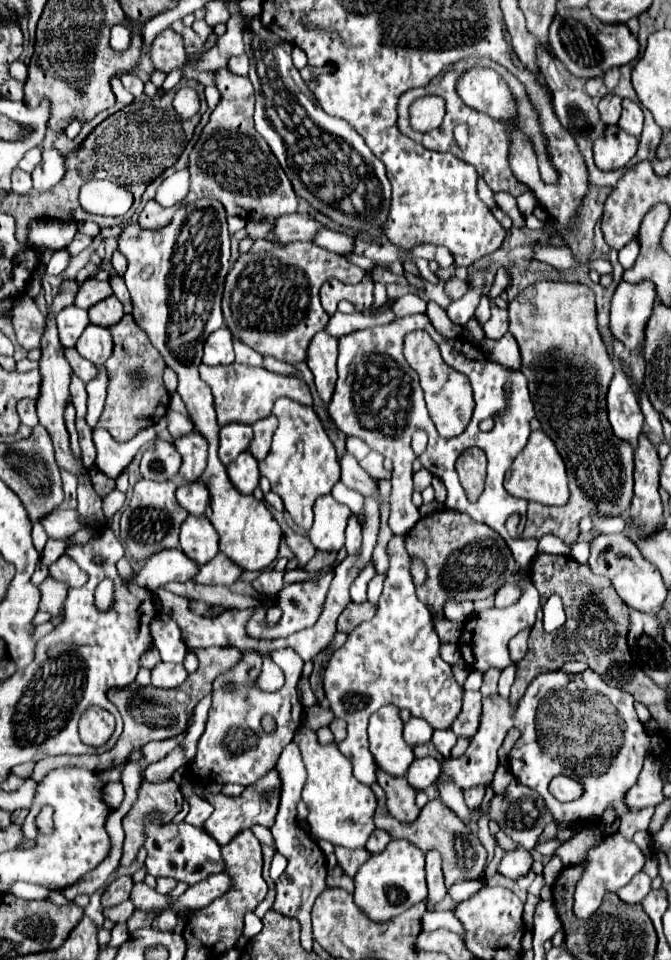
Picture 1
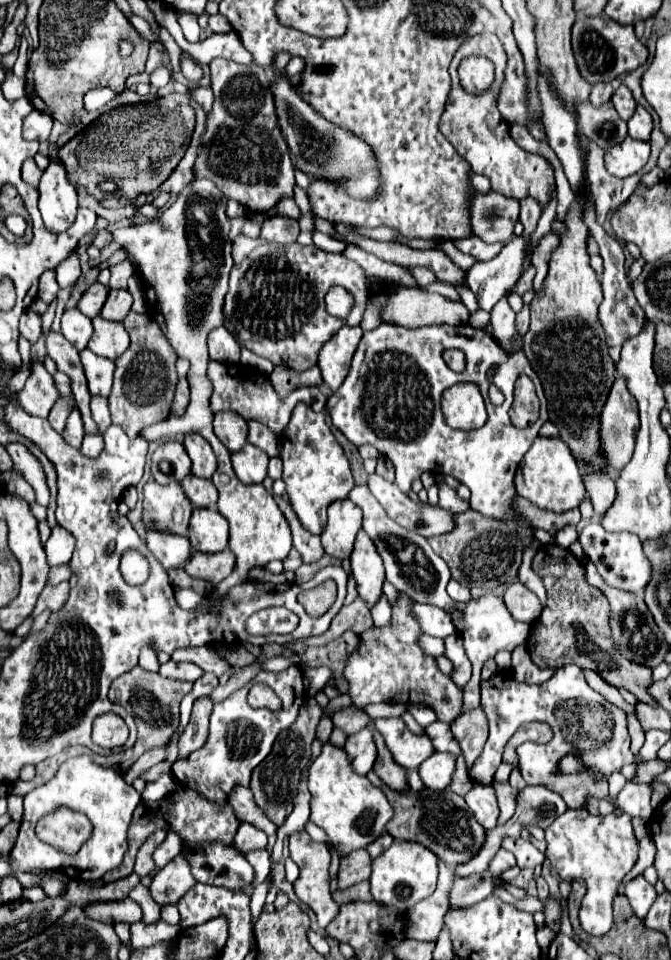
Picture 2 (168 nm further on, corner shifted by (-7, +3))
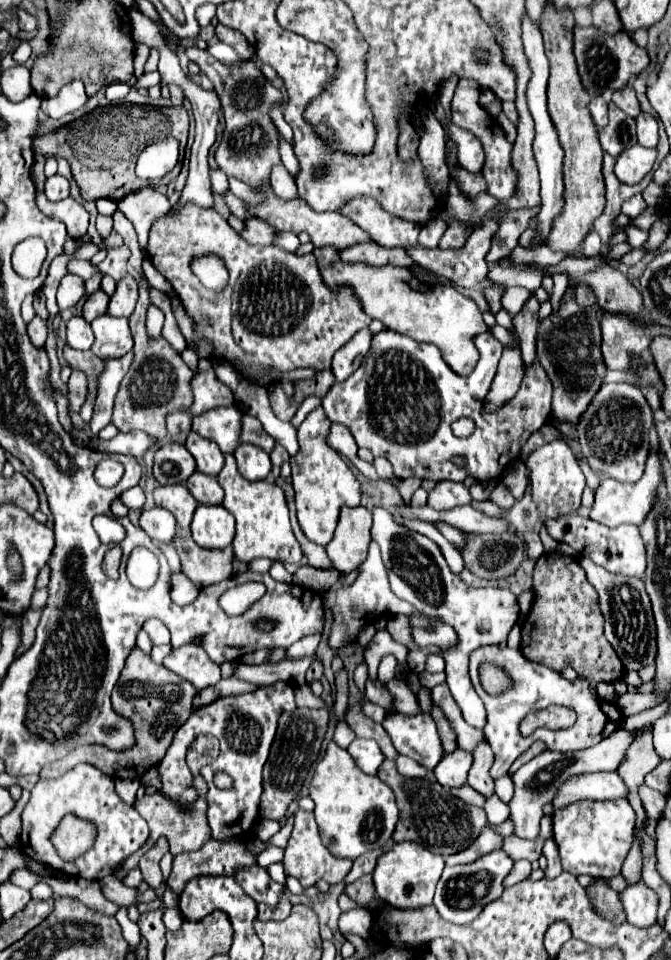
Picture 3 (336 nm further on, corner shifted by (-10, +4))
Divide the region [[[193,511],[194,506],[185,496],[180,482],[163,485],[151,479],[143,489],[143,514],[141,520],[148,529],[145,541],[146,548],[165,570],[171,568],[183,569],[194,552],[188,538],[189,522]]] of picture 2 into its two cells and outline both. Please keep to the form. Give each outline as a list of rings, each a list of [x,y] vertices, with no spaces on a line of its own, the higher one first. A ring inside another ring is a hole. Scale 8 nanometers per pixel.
[[[151,479],[143,489],[141,520],[148,531],[188,536],[193,511],[180,482],[163,485]]]
[[[156,530],[148,531],[146,548],[155,557],[165,570],[179,569],[187,565],[193,554],[188,536],[177,534],[158,533]]]

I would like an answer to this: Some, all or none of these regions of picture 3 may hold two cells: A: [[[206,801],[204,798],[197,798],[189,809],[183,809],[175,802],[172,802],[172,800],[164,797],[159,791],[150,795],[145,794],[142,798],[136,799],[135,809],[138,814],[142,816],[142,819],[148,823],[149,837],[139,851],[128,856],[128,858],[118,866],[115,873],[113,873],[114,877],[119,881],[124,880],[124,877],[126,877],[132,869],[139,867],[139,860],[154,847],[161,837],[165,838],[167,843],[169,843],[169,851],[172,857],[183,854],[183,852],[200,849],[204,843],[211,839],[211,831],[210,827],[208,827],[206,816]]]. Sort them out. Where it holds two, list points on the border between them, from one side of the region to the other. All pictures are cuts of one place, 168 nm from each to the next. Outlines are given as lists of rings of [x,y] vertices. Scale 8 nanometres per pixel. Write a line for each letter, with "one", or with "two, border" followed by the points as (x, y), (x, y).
A: one

